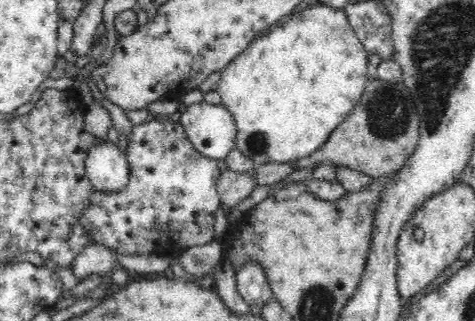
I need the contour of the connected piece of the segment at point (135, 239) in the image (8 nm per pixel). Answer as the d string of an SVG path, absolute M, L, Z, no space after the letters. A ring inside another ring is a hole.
M150 117L145 122L135 125L129 136L127 136L128 147L126 148L127 164L129 165L129 180L127 186L121 192L94 192L87 204L87 210L81 216L81 223L85 227L85 231L91 235L91 242L101 243L101 245L113 249L115 254L149 254L149 253L183 253L187 248L195 245L210 243L217 238L213 226L215 226L215 217L213 214L217 212L220 205L220 198L217 192L217 184L222 173L217 167L217 160L213 160L208 156L203 156L189 140L186 132L183 130L179 120L171 121L165 117Z

